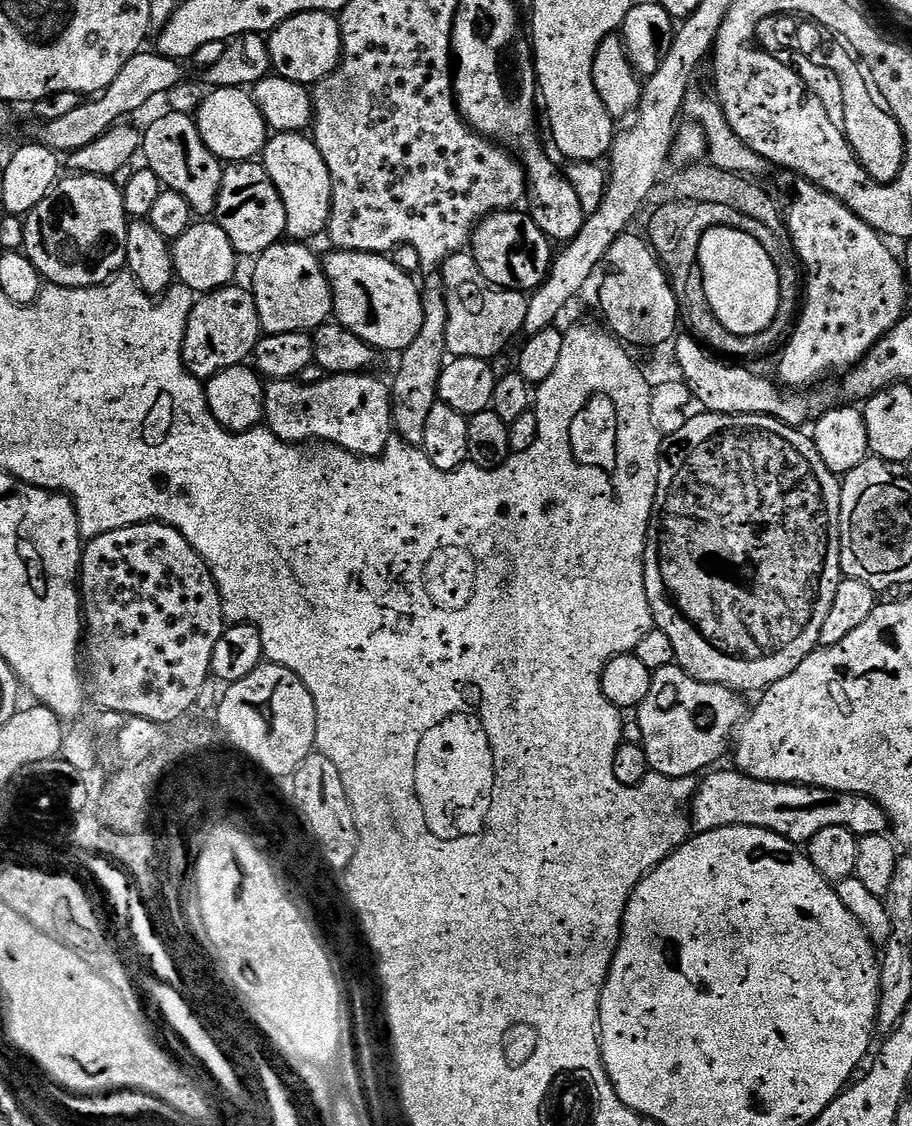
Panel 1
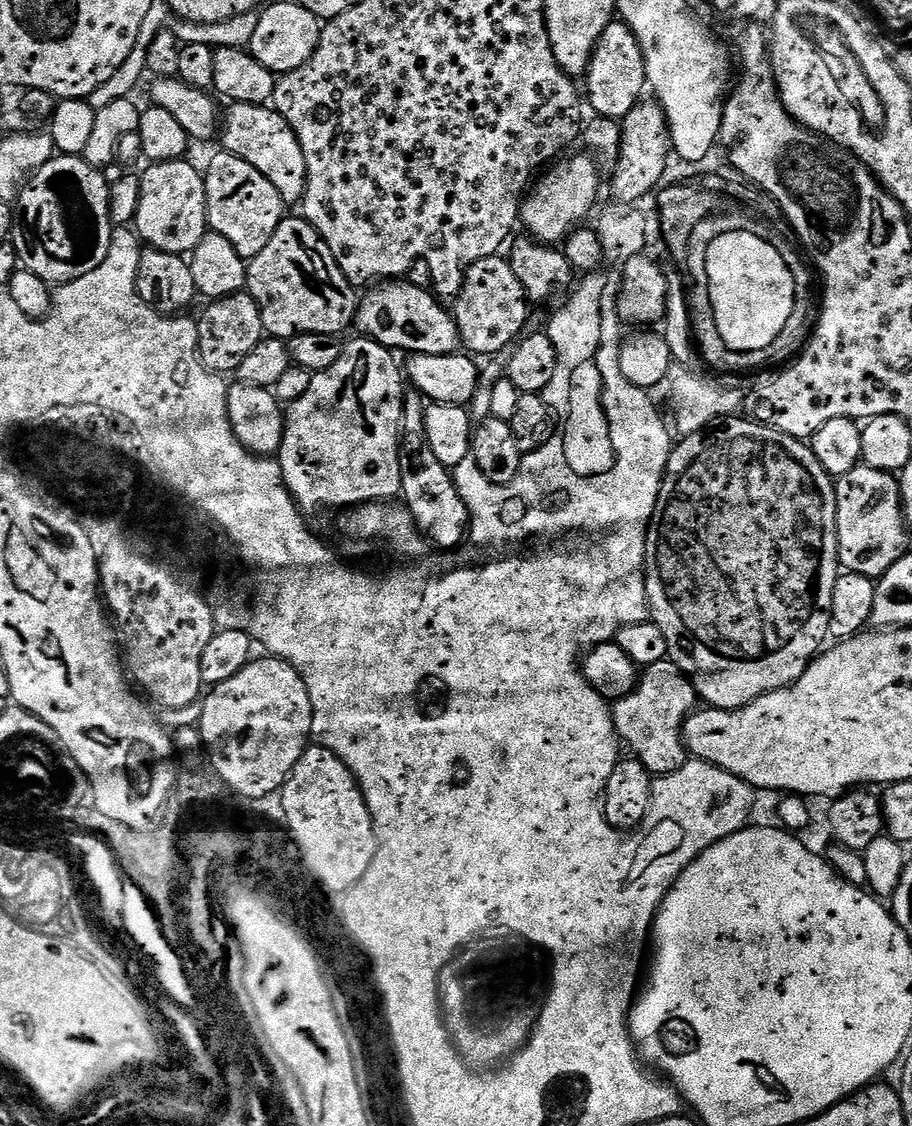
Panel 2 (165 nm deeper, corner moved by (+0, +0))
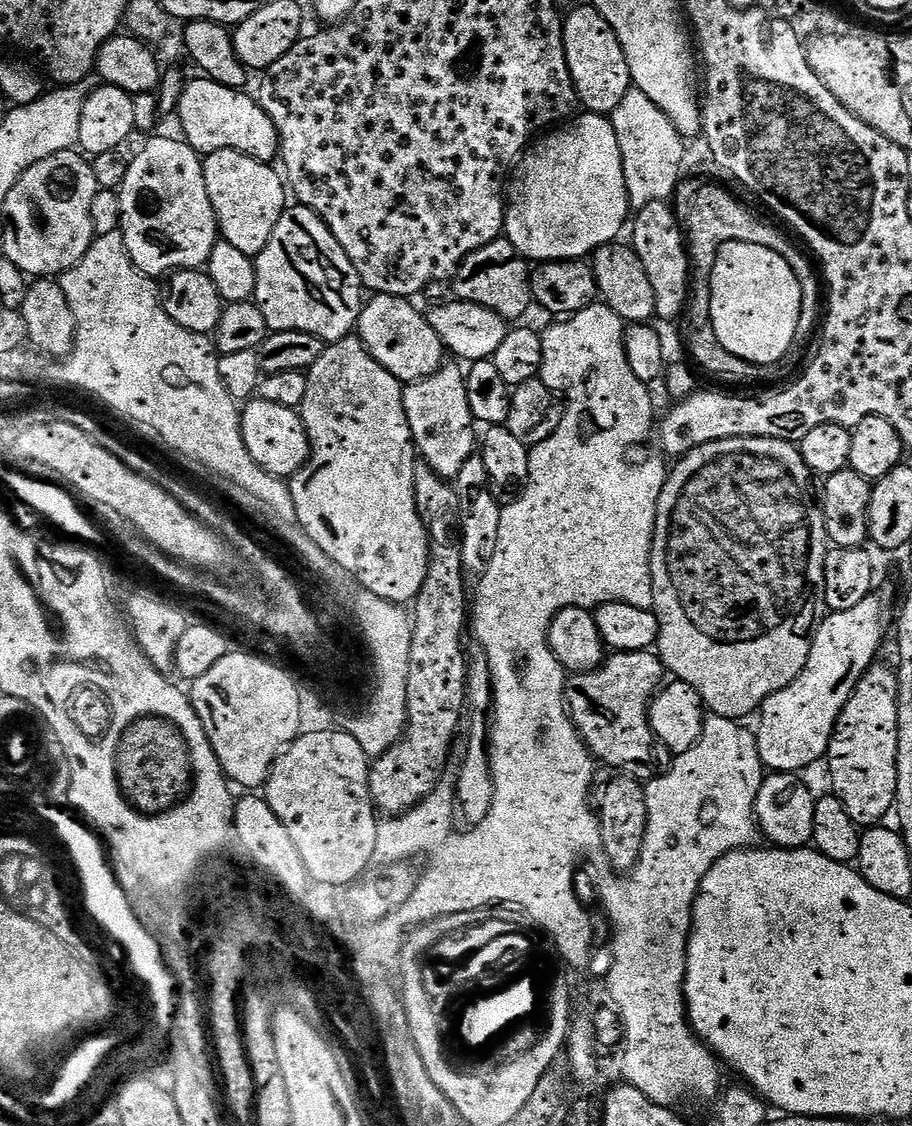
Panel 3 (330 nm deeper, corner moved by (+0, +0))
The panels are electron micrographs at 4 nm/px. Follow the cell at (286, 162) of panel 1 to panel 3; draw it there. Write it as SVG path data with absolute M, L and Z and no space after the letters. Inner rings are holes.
M207 78L189 79L182 90L175 115L180 115L183 139L201 157L218 150L238 150L255 160L272 162L280 150L280 136L274 122L262 110L259 99L247 96L247 91L227 88Z

